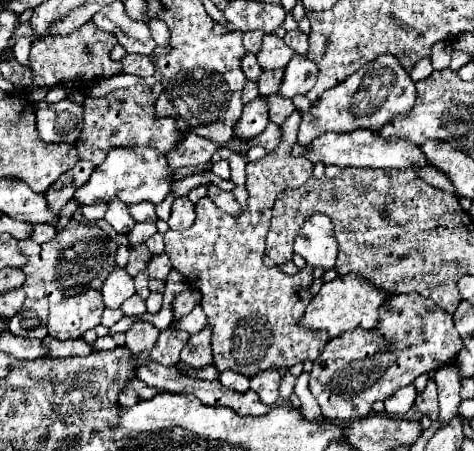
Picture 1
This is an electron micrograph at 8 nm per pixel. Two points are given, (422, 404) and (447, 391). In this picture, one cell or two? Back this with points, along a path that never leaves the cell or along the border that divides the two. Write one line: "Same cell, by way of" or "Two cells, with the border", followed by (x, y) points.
Two cells, with the border (433, 378), (437, 384), (437, 395), (440, 407), (439, 420)

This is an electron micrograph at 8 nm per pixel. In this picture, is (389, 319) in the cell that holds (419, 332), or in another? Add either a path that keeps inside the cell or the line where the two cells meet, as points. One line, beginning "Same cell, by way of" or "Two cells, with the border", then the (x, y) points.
Same cell, by way of (418, 329)

